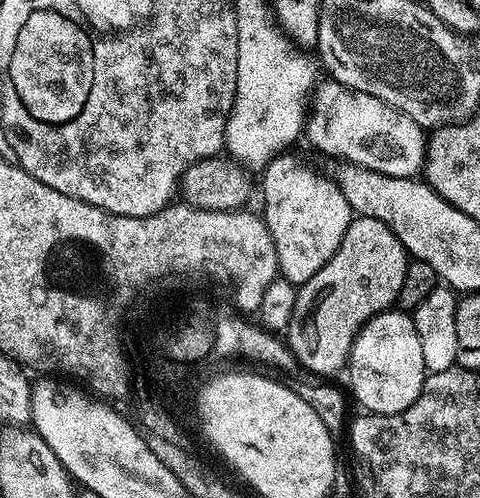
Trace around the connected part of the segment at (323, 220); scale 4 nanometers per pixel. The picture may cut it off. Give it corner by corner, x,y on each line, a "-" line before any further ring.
294,152
276,155
261,171
260,198
262,194
266,227
276,244
281,277
301,284
312,280
312,276
332,260
348,232
352,211
333,177
325,178
320,171
290,153

